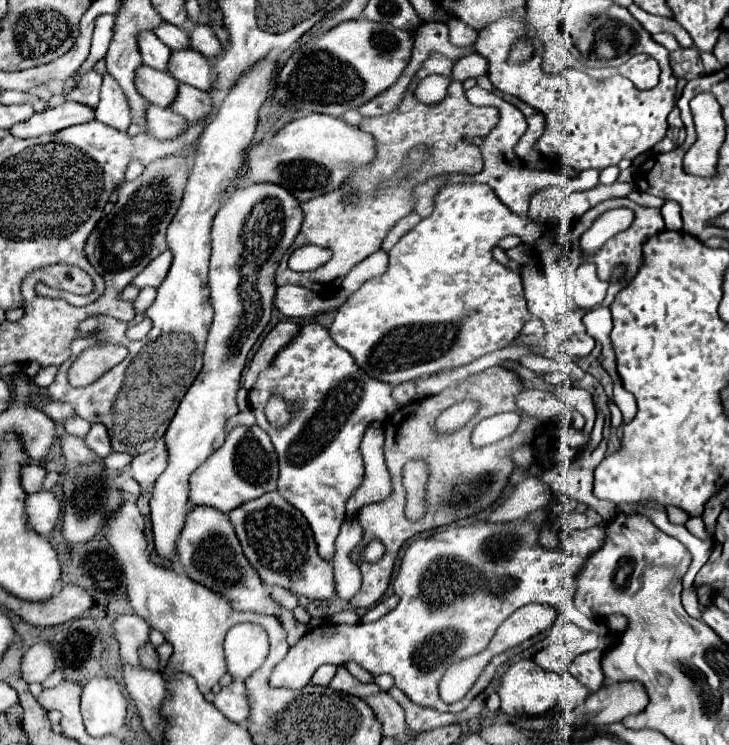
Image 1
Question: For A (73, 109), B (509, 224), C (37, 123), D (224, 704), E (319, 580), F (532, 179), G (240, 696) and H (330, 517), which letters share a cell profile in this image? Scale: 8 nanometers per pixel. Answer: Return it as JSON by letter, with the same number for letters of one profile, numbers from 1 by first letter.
{"A":1,"B":2,"C":1,"D":3,"E":4,"F":5,"G":3,"H":6}

